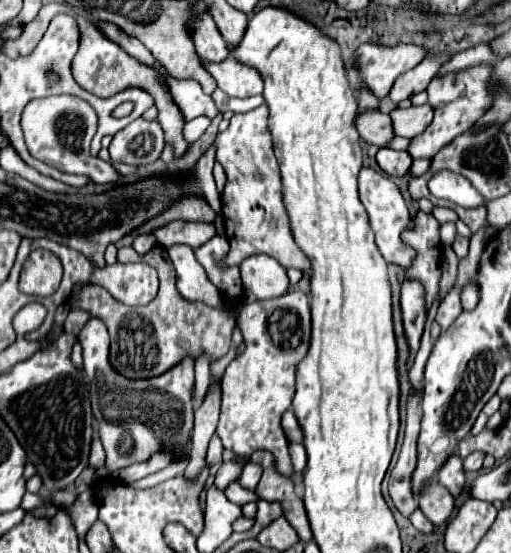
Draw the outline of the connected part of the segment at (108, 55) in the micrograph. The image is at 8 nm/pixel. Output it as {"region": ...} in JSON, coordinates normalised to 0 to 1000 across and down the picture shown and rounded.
{"region":[[[149,29],[153,43],[157,43],[157,90],[149,94],[145,108],[141,108],[141,137],[145,145],[172,166],[200,174],[200,177],[215,177],[247,159],[278,159],[286,166],[294,166],[294,174],[301,177],[301,192],[309,195],[309,221],[321,231],[325,242],[325,257],[341,260],[341,282],[352,282],[364,275],[368,257],[356,250],[356,210],[348,206],[348,195],[341,192],[341,181],[333,181],[333,166],[325,166],[325,148],[317,148],[317,137],[305,127],[294,127],[294,119],[278,119],[270,108],[254,105],[231,80],[215,76],[192,51],[184,40],[176,40],[164,29]]]}

